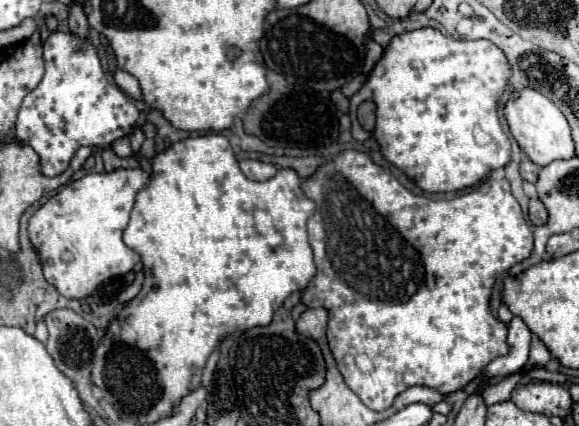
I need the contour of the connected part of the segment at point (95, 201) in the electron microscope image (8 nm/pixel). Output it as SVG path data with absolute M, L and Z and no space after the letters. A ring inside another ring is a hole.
M120 168L120 170L104 172L104 174L94 172L76 182L70 182L64 190L60 190L42 208L38 208L34 212L34 216L30 218L30 224L28 224L30 242L42 256L46 280L62 296L76 298L76 300L88 298L104 280L122 276L140 262L140 256L122 242L122 230L128 226L136 194L148 184L148 180L150 180L150 176L142 168L136 168L136 170Z

